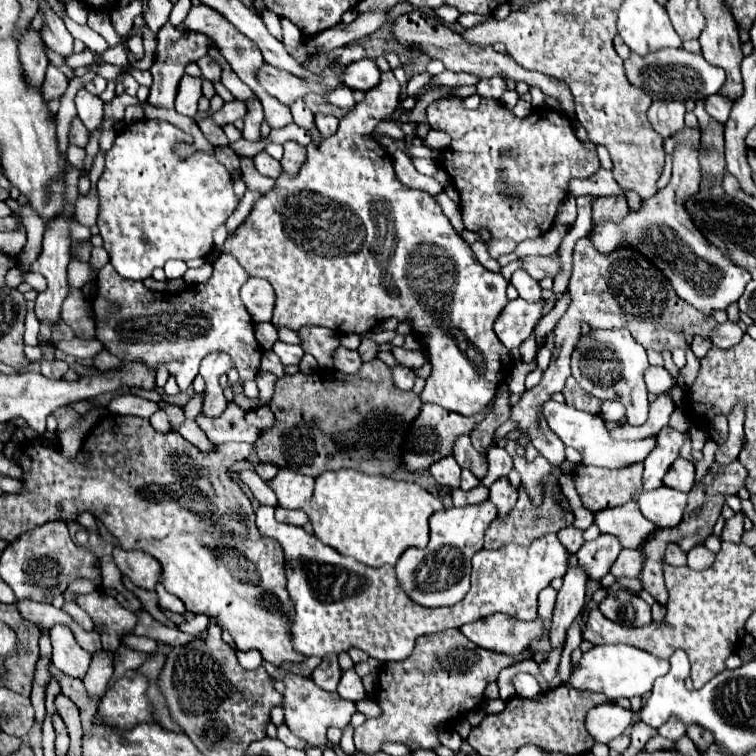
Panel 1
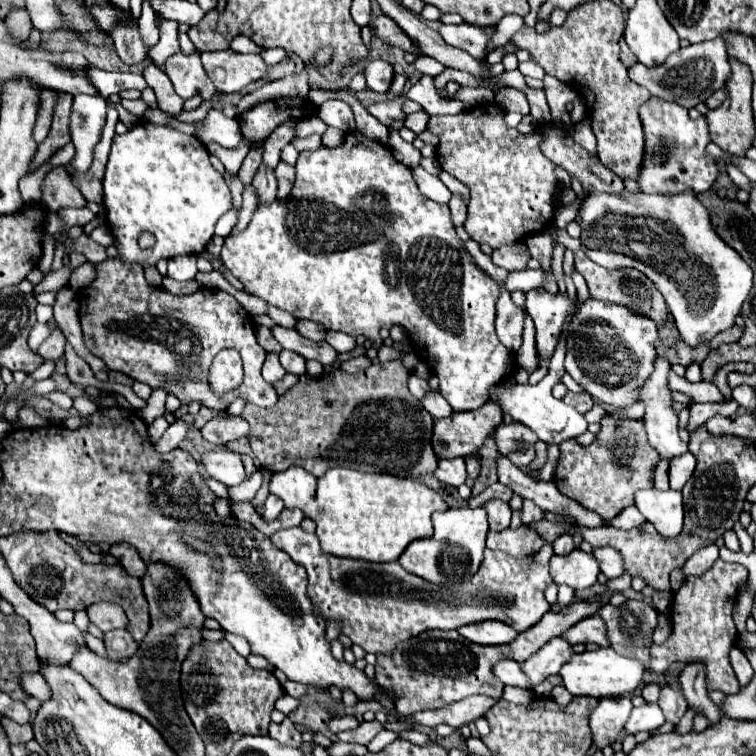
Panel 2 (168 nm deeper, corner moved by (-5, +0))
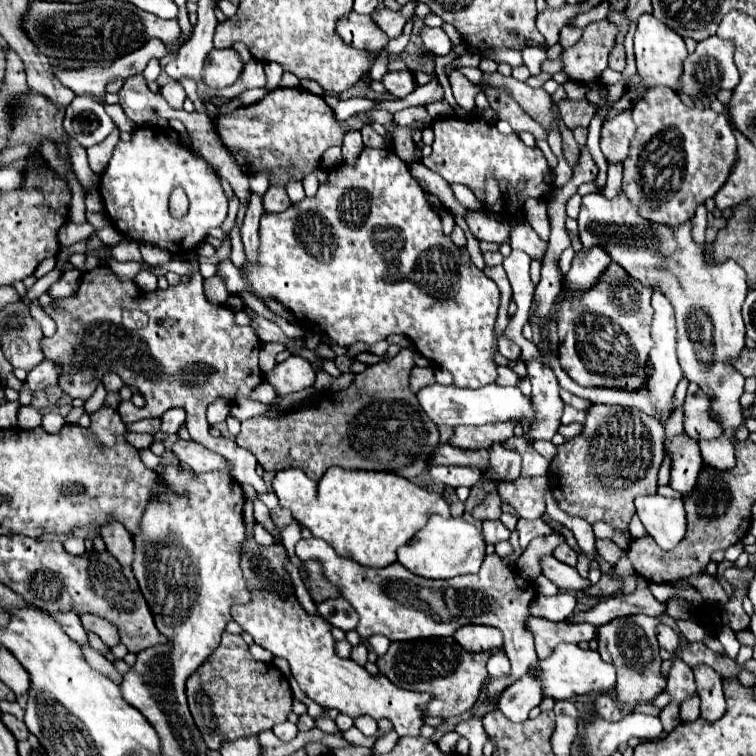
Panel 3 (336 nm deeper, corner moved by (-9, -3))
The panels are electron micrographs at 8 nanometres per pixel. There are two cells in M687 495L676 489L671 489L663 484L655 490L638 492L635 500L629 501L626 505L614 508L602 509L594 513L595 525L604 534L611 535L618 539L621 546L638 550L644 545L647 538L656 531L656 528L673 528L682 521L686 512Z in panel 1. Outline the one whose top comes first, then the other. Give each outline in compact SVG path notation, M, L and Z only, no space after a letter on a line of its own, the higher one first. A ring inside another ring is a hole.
M663 484L655 490L638 492L635 502L656 528L673 528L679 525L686 512L687 495Z
M635 500L626 505L602 509L594 513L595 525L604 534L618 539L621 546L638 550L656 531L656 526L644 517Z

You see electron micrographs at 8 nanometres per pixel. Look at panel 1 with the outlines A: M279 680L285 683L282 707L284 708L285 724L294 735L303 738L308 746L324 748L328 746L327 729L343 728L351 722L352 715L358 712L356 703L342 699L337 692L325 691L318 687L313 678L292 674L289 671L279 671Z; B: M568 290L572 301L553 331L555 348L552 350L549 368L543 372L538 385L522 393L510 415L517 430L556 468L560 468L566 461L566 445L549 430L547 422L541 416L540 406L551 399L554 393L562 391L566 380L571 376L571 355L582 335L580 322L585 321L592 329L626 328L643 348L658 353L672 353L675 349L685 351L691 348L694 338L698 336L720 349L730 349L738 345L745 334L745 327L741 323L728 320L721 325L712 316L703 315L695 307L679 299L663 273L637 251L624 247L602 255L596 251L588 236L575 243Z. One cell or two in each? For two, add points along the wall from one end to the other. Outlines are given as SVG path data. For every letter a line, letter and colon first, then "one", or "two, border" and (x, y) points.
A: one
B: one

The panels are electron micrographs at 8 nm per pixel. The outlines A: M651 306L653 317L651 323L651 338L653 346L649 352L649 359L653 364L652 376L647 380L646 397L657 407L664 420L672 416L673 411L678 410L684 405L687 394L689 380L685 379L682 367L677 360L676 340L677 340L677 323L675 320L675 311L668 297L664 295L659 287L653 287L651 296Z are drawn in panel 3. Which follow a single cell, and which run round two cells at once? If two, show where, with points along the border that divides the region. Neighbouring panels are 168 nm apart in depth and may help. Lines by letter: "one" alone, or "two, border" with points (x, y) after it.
A: two, border (683, 377), (674, 388), (670, 405), (673, 410)

